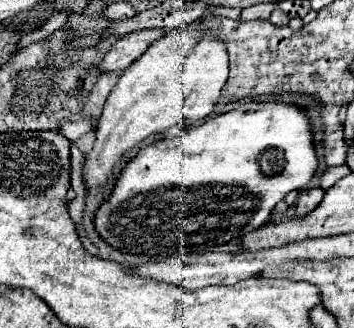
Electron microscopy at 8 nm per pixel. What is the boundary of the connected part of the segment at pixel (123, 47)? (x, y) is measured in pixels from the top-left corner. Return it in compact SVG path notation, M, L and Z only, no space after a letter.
M147 29L147 31L135 31L135 33L121 37L105 55L101 63L101 71L127 69L131 63L137 61L137 57L141 57L149 49L151 43L155 43L163 35L165 35L163 29Z

